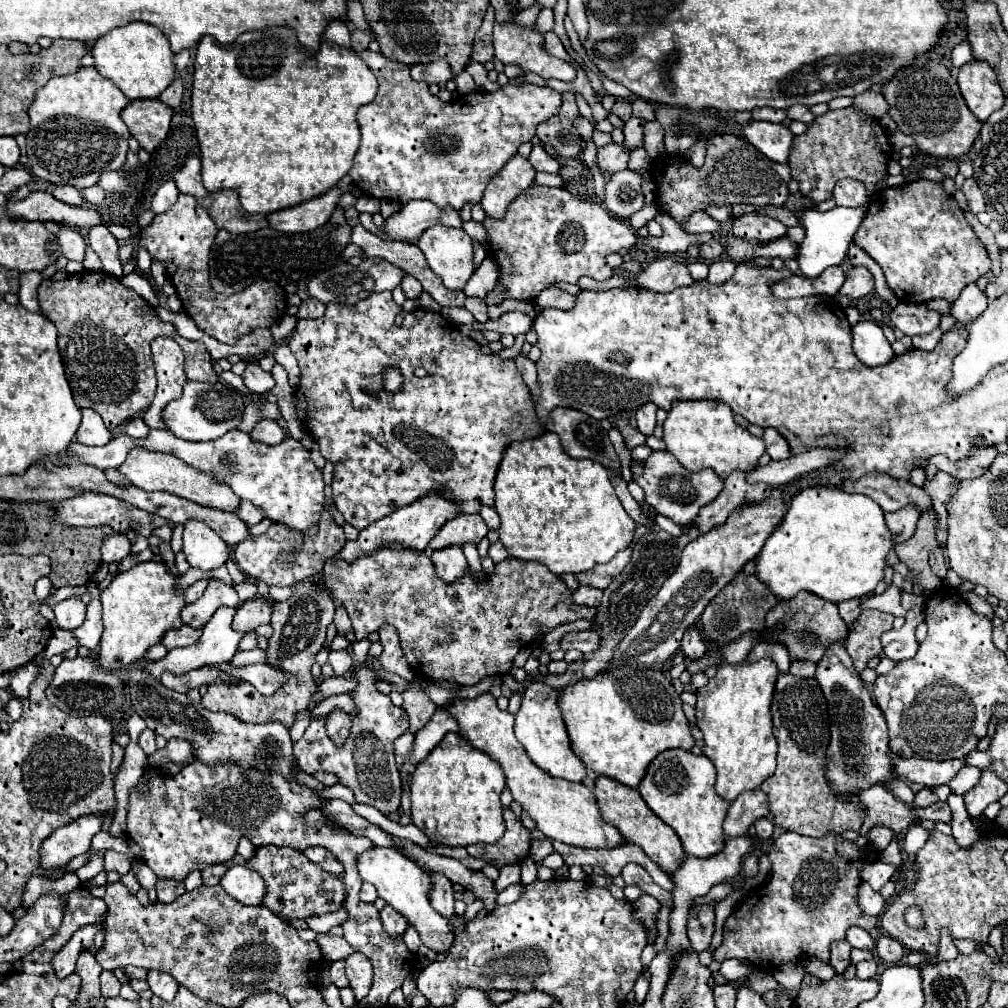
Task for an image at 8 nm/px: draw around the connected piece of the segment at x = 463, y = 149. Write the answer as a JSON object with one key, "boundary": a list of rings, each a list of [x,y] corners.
{"boundary":[[[363,50],[363,62],[373,70],[379,90],[371,104],[361,106],[357,122],[361,126],[361,146],[355,156],[355,164],[349,172],[353,182],[379,200],[393,200],[407,204],[409,200],[431,200],[437,206],[453,206],[461,210],[465,202],[477,204],[483,196],[489,180],[507,164],[523,142],[535,136],[537,124],[557,114],[561,106],[561,94],[537,84],[505,84],[497,92],[479,92],[479,98],[443,102],[429,92],[427,82],[415,82],[409,74],[409,66],[383,58],[379,52]]]}

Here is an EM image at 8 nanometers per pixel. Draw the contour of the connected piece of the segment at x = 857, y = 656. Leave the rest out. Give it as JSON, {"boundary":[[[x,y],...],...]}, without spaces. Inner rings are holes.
{"boundary":[[[863,610],[859,614],[855,630],[851,630],[849,638],[845,640],[845,648],[853,658],[853,666],[857,672],[863,672],[867,668],[867,662],[883,652],[881,634],[891,630],[893,618],[895,616],[879,610]]]}

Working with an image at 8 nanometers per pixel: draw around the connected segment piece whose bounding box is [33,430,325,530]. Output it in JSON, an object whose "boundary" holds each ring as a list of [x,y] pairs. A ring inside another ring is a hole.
{"boundary":[[[153,430],[151,438],[137,440],[127,434],[121,434],[121,436],[113,438],[107,446],[101,446],[101,448],[89,448],[79,442],[71,442],[71,446],[65,452],[39,456],[33,464],[39,466],[45,462],[51,462],[57,466],[69,466],[69,456],[73,456],[81,464],[89,464],[99,470],[107,470],[107,468],[115,468],[115,466],[123,464],[131,446],[143,446],[143,448],[167,452],[167,454],[181,458],[183,462],[197,468],[199,472],[211,472],[221,484],[227,484],[231,490],[235,490],[235,494],[239,498],[249,500],[253,506],[263,510],[265,516],[273,522],[285,524],[295,530],[305,530],[305,528],[317,524],[317,520],[319,520],[323,500],[325,500],[323,498],[323,488],[325,488],[323,474],[315,468],[309,450],[305,450],[291,436],[287,436],[281,444],[269,446],[269,444],[253,440],[251,434],[241,432],[241,430],[227,432],[223,438],[217,438],[211,442],[189,442],[189,440],[177,438],[169,430]]]}

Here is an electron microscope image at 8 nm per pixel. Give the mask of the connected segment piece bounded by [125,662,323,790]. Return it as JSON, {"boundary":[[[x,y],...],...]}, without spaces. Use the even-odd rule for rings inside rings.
{"boundary":[[[133,662],[125,670],[127,690],[133,702],[135,712],[147,722],[155,734],[163,738],[183,738],[193,746],[195,760],[215,766],[215,764],[237,764],[241,770],[249,770],[251,766],[261,772],[275,772],[287,778],[289,782],[299,782],[301,786],[309,786],[313,790],[321,790],[323,784],[315,782],[315,778],[303,772],[297,766],[293,754],[293,742],[289,738],[289,728],[283,722],[267,722],[267,724],[247,724],[239,722],[235,716],[227,712],[211,712],[203,704],[195,704],[181,692],[165,688],[157,678],[153,678],[139,662]]]}

